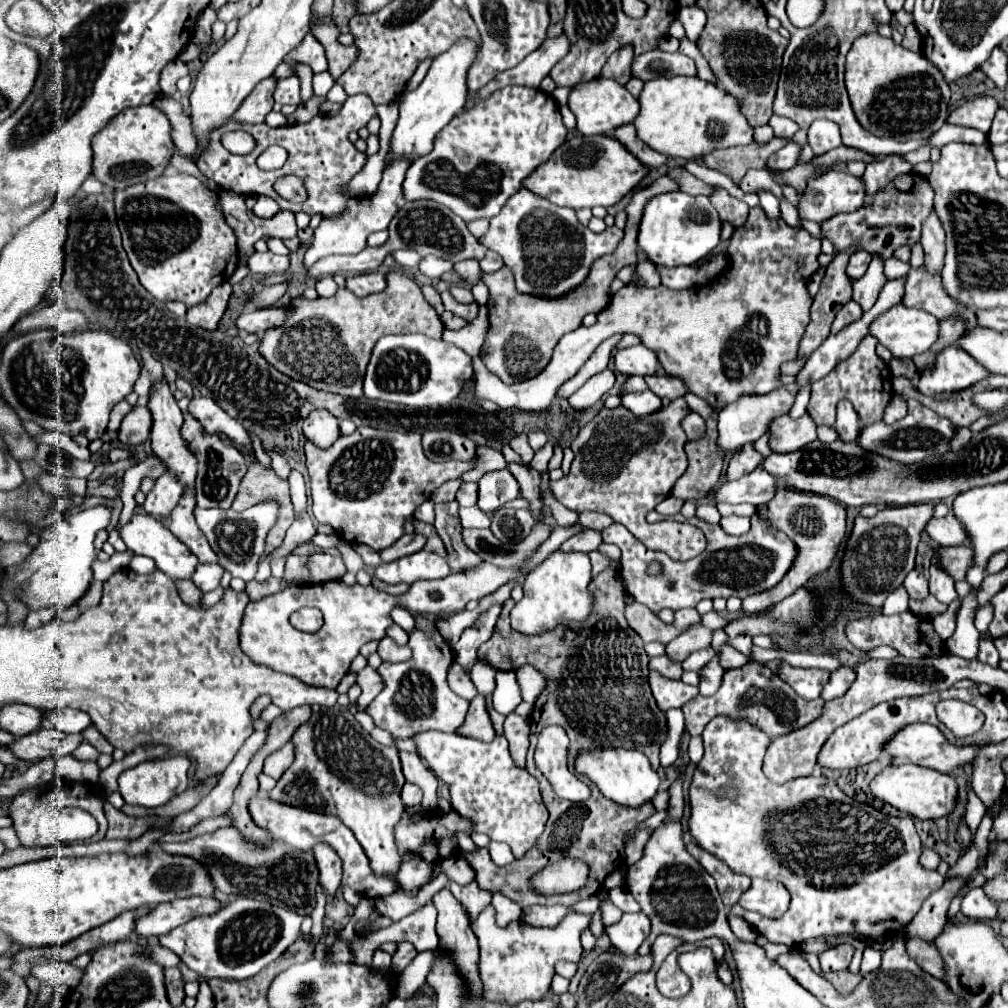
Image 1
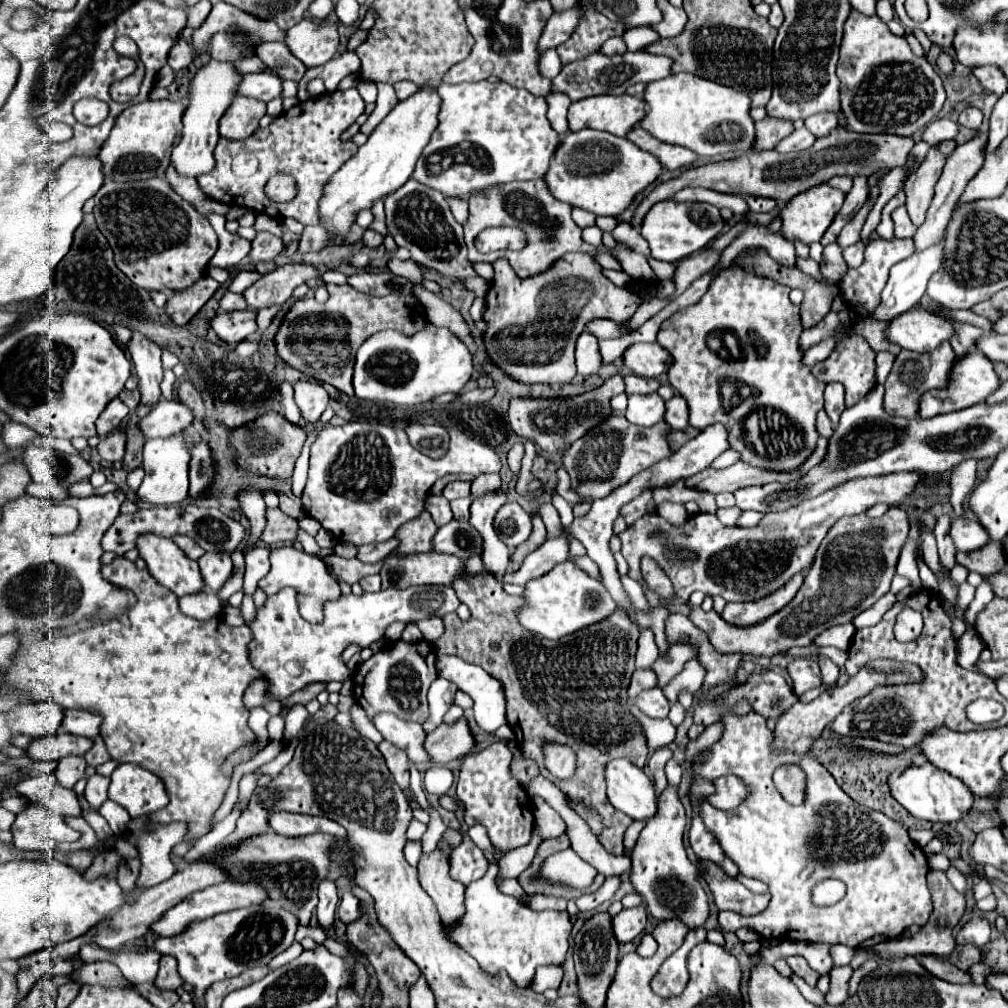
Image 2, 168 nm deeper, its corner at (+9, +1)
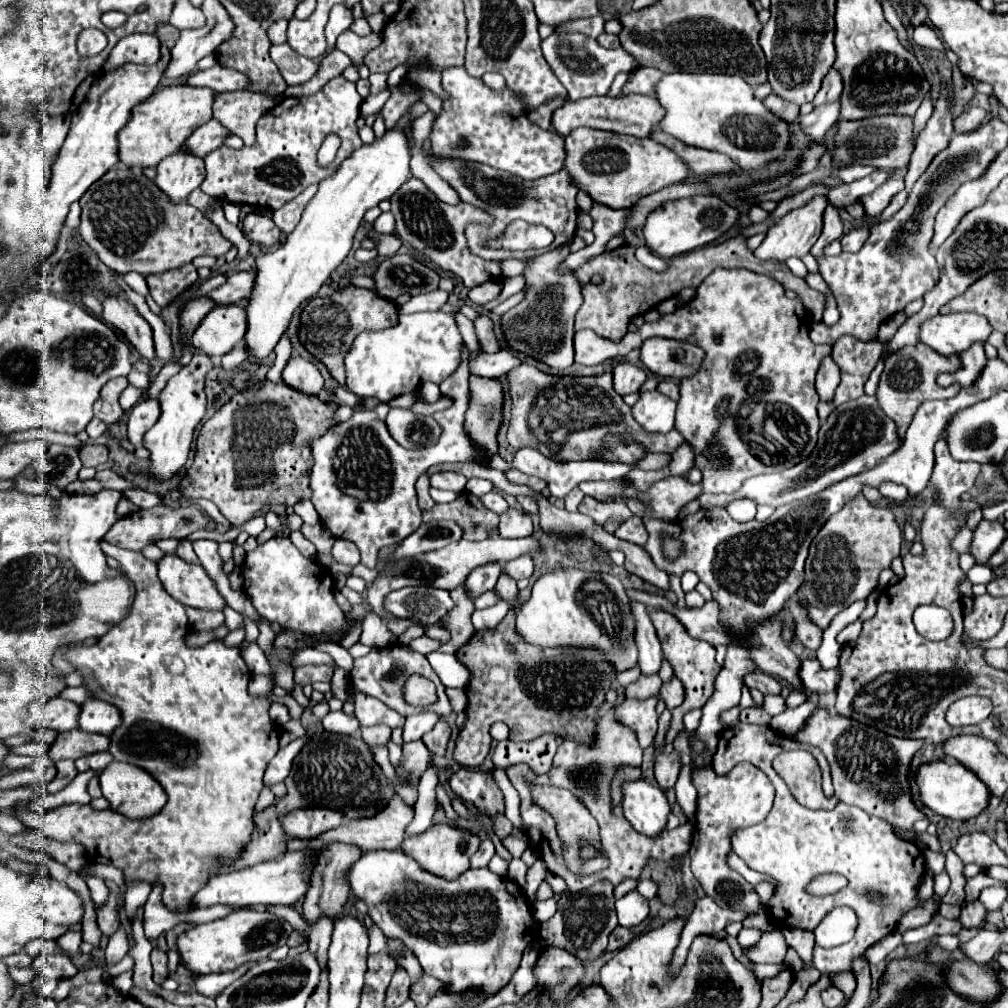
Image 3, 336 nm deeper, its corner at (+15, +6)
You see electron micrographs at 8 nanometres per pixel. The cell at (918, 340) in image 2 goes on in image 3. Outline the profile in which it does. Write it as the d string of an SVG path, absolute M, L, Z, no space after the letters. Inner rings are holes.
M937 314L919 326L919 342L929 344L939 354L959 354L973 342L985 342L991 332L989 322L979 314Z

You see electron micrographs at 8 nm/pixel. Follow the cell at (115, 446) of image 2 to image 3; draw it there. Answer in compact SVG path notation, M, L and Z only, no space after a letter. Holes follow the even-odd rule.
M85 444L85 446L79 450L79 454L81 454L83 466L93 466L93 468L97 468L99 464L107 462L109 450L107 450L105 444Z

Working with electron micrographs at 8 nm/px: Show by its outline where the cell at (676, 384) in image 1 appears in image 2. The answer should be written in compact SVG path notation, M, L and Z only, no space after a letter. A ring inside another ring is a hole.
M633 373L625 375L625 393L627 395L641 395L641 393L653 393L659 389L657 379L647 379L647 377L635 377Z

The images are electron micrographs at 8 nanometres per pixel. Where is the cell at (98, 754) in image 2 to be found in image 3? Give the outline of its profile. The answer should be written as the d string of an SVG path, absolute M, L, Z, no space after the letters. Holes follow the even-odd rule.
M95 752L95 754L89 754L89 756L83 756L77 760L77 770L83 772L83 770L97 770L101 772L109 762L113 760L113 756L109 756L109 752Z

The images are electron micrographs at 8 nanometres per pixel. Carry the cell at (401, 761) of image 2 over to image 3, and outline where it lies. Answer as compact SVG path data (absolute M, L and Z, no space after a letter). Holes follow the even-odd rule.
M361 726L361 736L369 746L387 746L391 740L391 730L387 726Z

